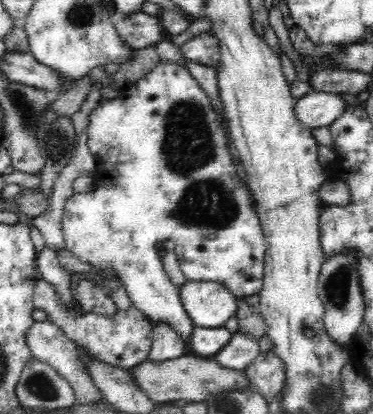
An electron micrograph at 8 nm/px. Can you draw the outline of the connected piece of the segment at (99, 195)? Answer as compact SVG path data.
M161 58L149 74L141 74L137 82L125 86L121 89L121 94L112 100L99 99L97 107L89 114L89 123L87 126L87 147L97 160L97 174L95 178L95 188L90 193L74 193L65 203L62 218L62 234L64 235L65 249L72 252L81 262L86 262L91 266L97 266L99 269L110 270L118 280L122 282L133 306L136 306L153 324L155 322L166 322L177 332L182 339L192 336L193 323L189 315L185 313L184 306L181 305L179 293L174 290L169 277L163 270L161 260L161 248L170 247L175 251L176 262L179 265L186 280L209 281L221 283L227 290L235 296L247 297L253 294L259 294L262 289L265 272L265 235L263 235L262 226L258 214L253 210L253 202L249 199L249 190L238 178L236 164L232 163L228 151L228 138L224 132L223 123L220 116L216 114L212 107L208 95L200 87L189 72L187 67L177 65L177 62L169 62L169 58Z

